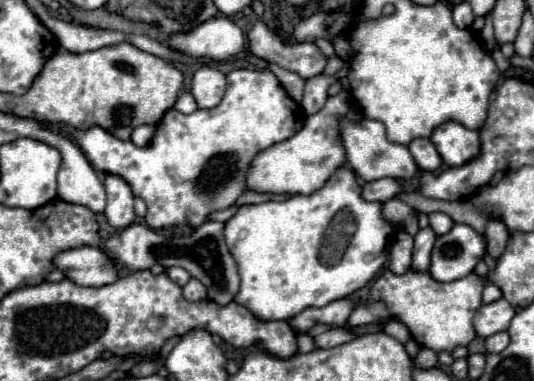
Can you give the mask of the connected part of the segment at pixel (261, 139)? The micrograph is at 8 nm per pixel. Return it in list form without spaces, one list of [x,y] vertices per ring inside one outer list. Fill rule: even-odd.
[[[234,69],[226,75],[232,83],[220,105],[212,109],[196,109],[184,115],[170,109],[156,127],[146,147],[118,139],[102,127],[76,131],[60,125],[78,141],[82,153],[96,171],[122,177],[148,205],[146,225],[152,229],[168,229],[176,225],[192,225],[198,229],[208,215],[232,207],[242,193],[248,191],[246,175],[256,155],[284,139],[290,139],[304,125],[304,109],[288,97],[280,81],[270,69]]]

